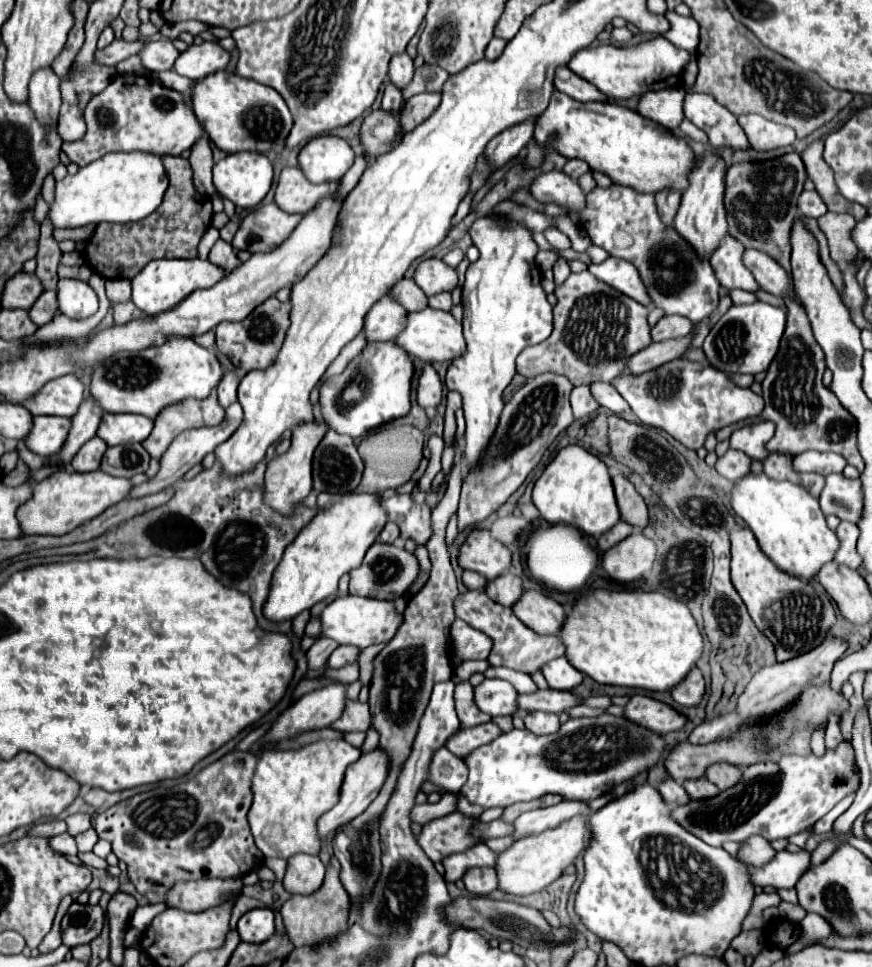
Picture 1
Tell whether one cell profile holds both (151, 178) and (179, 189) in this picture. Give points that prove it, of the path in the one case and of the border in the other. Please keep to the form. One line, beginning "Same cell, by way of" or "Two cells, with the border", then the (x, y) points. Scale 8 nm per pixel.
Two cells, with the border (129, 225), (151, 216), (152, 212), (155, 212), (156, 208), (159, 208), (163, 202), (164, 194), (169, 188), (169, 178), (163, 163), (163, 155)

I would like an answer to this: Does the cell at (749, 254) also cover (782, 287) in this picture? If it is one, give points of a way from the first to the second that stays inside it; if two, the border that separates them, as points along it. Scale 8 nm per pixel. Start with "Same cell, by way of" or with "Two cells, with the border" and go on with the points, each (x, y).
Same cell, by way of (773, 272)

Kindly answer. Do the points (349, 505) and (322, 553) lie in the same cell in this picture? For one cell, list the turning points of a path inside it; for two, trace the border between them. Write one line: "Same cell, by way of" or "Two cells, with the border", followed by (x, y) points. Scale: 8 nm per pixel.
Same cell, by way of (337, 529)

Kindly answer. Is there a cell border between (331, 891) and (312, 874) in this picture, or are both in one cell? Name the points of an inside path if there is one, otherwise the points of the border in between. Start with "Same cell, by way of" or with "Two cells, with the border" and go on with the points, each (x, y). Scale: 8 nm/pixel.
Two cells, with the border (291, 895), (309, 896), (310, 894), (317, 892), (324, 883), (327, 868)

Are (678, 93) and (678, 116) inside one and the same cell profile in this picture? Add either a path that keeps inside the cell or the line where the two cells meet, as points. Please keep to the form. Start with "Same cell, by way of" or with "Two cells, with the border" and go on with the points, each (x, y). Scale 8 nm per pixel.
Same cell, by way of (675, 105)

